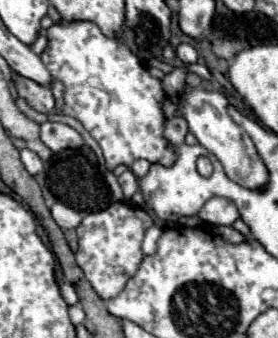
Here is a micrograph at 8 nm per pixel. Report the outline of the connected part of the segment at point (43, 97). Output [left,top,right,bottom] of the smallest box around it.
[16,75,56,113]

